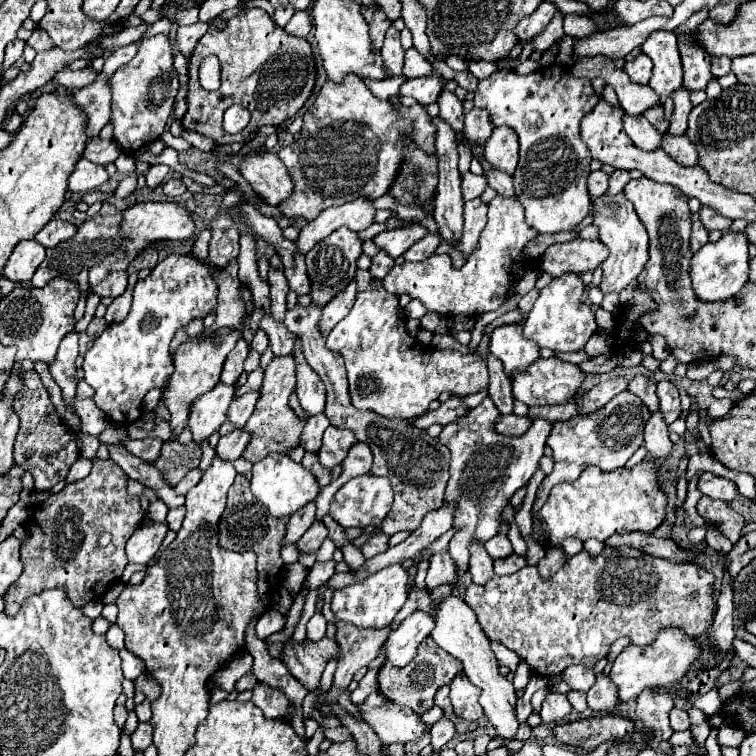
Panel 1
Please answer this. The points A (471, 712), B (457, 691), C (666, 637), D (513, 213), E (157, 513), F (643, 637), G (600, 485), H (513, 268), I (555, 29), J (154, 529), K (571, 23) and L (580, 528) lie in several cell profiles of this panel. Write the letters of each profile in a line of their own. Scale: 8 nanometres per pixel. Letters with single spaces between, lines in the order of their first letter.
A B
C
D H
E
F
G L
I
J
K

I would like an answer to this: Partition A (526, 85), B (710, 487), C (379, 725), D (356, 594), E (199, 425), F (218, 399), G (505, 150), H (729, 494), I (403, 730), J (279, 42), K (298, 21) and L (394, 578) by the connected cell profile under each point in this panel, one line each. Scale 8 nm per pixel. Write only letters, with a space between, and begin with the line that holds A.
A
B H
C I
D L
E F
G
J
K

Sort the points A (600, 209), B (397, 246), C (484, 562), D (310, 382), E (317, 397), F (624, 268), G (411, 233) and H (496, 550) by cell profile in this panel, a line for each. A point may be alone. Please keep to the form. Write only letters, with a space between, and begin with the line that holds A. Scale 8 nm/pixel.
A F
B G
C
D E
H

